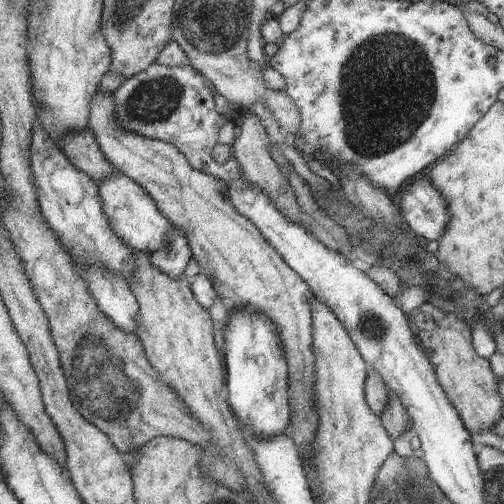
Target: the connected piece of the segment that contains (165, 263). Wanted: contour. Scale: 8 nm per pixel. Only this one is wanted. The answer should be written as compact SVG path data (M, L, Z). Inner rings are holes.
M173 228L173 234L169 238L169 250L159 250L155 254L147 254L151 268L157 270L159 274L167 276L169 280L185 278L183 270L191 258L193 258L193 254L189 250L189 244L177 228Z

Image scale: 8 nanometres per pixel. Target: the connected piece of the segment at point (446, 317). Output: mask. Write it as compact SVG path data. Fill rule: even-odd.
M421 304L411 314L407 314L405 318L413 332L413 342L417 350L429 358L429 364L435 370L437 382L445 390L465 430L471 436L481 432L491 432L497 426L497 422L503 418L503 402L501 402L497 378L491 372L489 360L479 358L471 348L471 330L467 328L467 324L463 324L451 314L443 314L435 310L429 304Z

